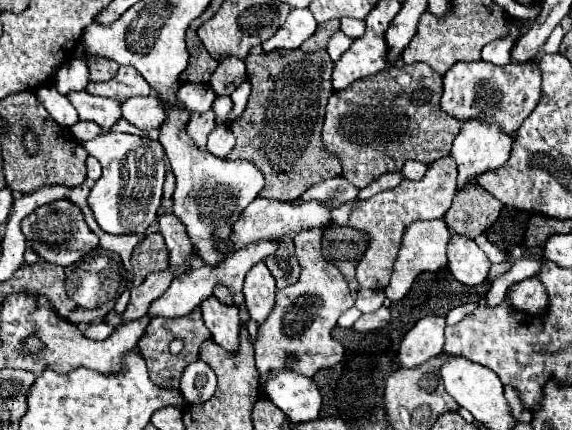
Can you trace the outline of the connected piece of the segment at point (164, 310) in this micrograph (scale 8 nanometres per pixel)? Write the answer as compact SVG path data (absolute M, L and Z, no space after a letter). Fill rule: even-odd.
M259 242L259 244L247 246L245 250L239 250L239 252L229 254L227 260L221 262L221 266L199 266L199 268L191 268L191 270L185 272L185 274L179 274L177 278L173 278L169 290L149 306L147 316L149 316L149 318L155 318L155 316L181 318L181 316L185 316L185 314L191 314L191 312L201 304L203 298L207 298L207 296L213 294L213 290L215 290L217 286L229 286L229 288L233 290L234 300L236 300L235 303L241 306L244 304L242 288L243 278L245 278L247 270L249 270L253 264L261 262L263 258L267 258L269 254L273 254L273 252L275 252L275 250L273 250L275 246L277 246L277 242Z

